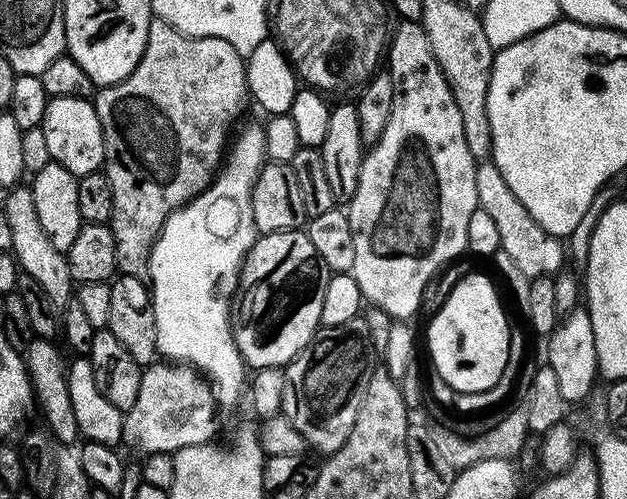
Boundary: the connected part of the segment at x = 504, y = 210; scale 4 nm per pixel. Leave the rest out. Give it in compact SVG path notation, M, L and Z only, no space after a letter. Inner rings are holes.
M491 161L478 162L475 169L475 193L479 210L487 213L495 221L495 229L499 232L501 251L513 262L513 267L526 280L553 277L566 265L565 251L561 248L562 240L556 235L548 235L542 227L523 209L523 201L507 189L507 181L503 181L503 173Z

